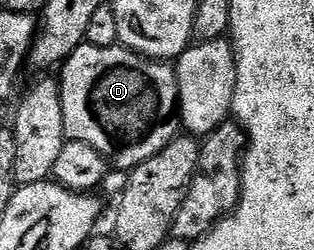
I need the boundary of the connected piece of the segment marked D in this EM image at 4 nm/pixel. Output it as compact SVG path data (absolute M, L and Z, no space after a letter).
M118 44L113 46L79 46L62 63L63 78L58 79L61 92L63 123L68 139L89 144L101 156L113 160L113 166L130 172L145 160L157 156L177 137L177 107L179 89L174 65L163 60L147 58Z

